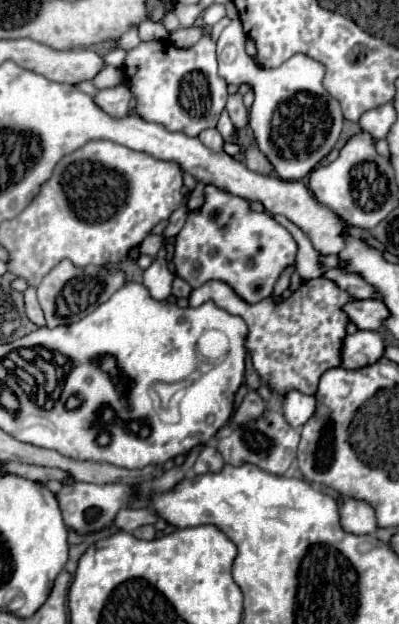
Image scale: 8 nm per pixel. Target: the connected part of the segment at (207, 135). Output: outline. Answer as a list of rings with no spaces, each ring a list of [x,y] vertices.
[[[207,129],[207,131],[201,131],[201,135],[199,135],[199,139],[201,139],[201,143],[205,145],[205,147],[209,147],[211,151],[215,151],[215,153],[219,153],[219,151],[223,151],[223,137],[221,137],[221,133],[217,131],[217,129]]]

